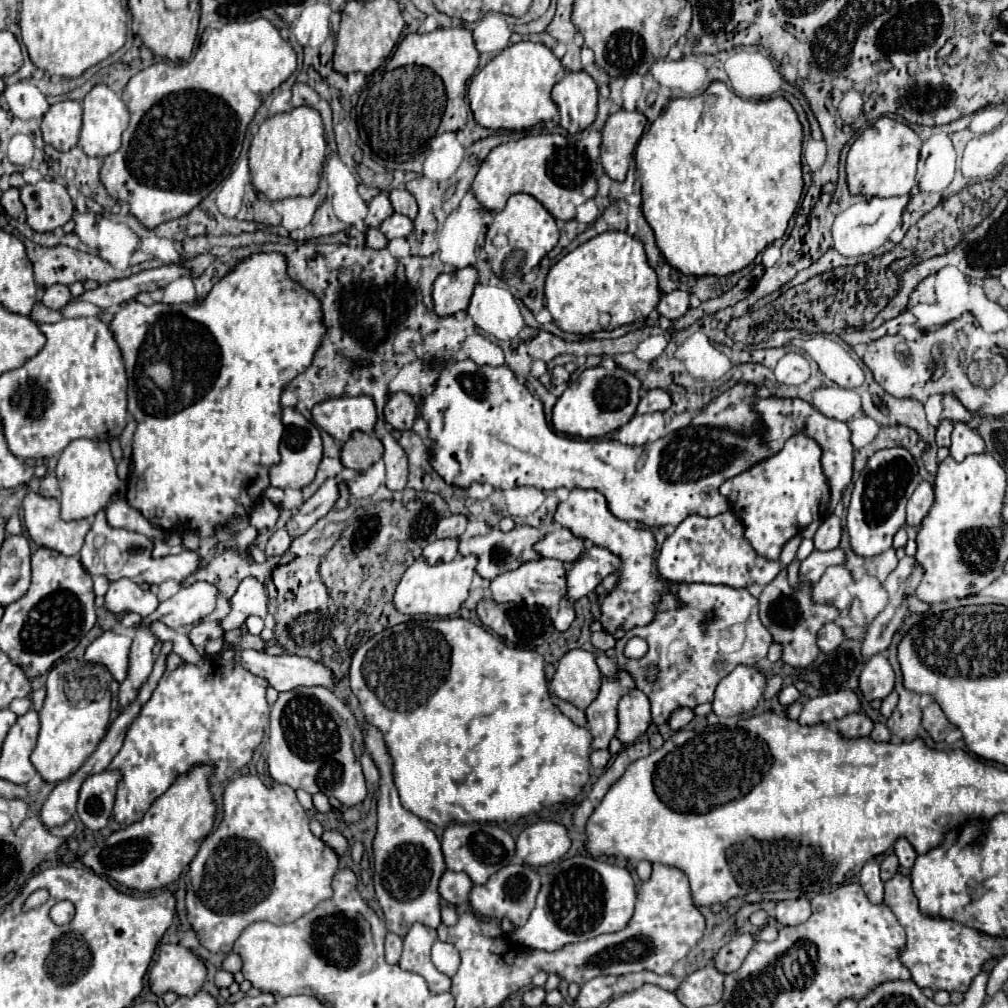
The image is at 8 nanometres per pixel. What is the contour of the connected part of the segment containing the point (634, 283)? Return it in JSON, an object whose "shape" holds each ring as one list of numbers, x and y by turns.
{"shape":[[623,231,601,233,563,259,559,259,545,281,545,305,553,315,555,325,565,333,591,335,599,331,599,315,609,313,609,331,631,325,647,317,659,303,657,275,647,265,643,243]]}

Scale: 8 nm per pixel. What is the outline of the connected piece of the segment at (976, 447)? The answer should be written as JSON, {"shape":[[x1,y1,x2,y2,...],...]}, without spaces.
{"shape":[[955,423,955,429,951,433,951,457,955,461,963,461,967,455,975,455,975,453,983,453,985,445,983,439,979,437,979,433,971,427,967,427,965,423]]}

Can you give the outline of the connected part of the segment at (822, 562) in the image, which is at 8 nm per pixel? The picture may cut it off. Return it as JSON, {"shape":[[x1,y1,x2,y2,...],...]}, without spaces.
{"shape":[[833,549,833,551,827,551,827,553,813,551,805,561,801,561,799,579,803,583,817,583,827,567,841,565,843,561,845,561,845,555,843,555,841,549]]}

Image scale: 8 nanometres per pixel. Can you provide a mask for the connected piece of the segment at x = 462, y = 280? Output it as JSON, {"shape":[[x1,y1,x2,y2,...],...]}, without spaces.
{"shape":[[465,267,465,269,457,269,453,273,447,273,447,275,439,275,433,283,435,313,437,315,455,315,457,311,465,311,475,285,477,285,477,269,475,267]]}

